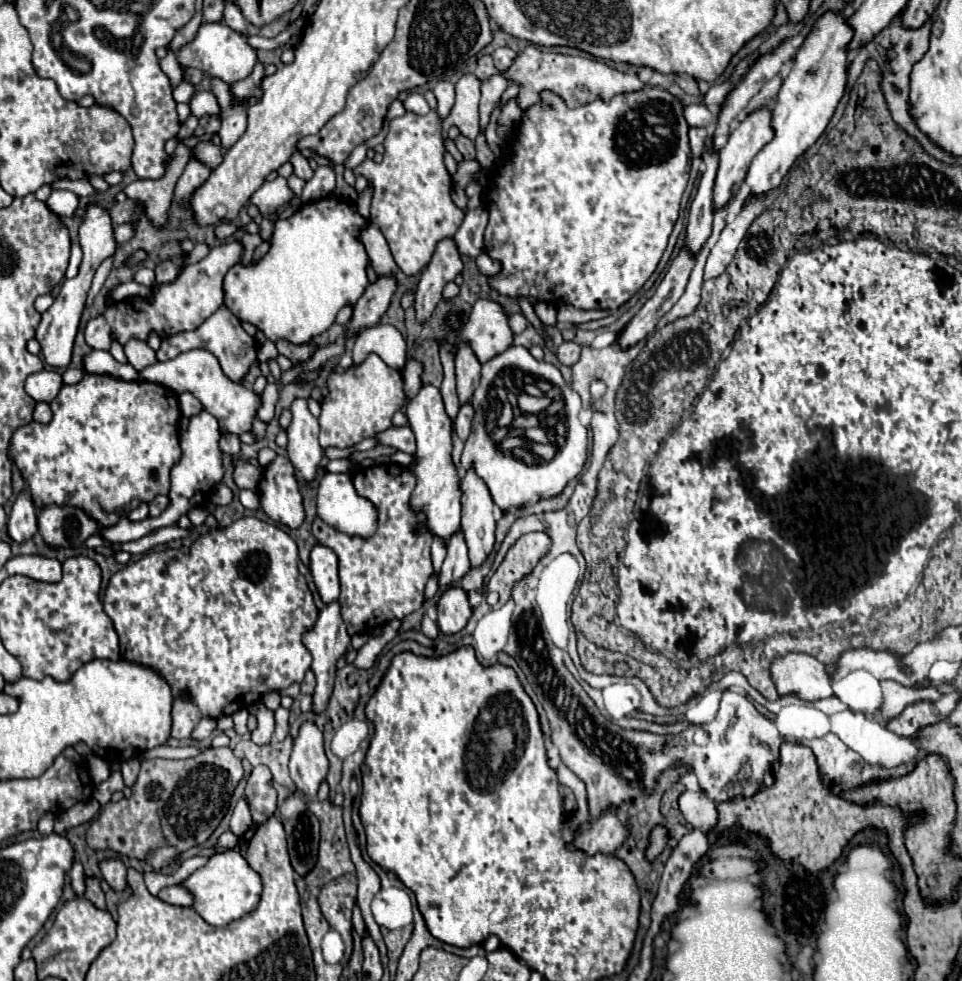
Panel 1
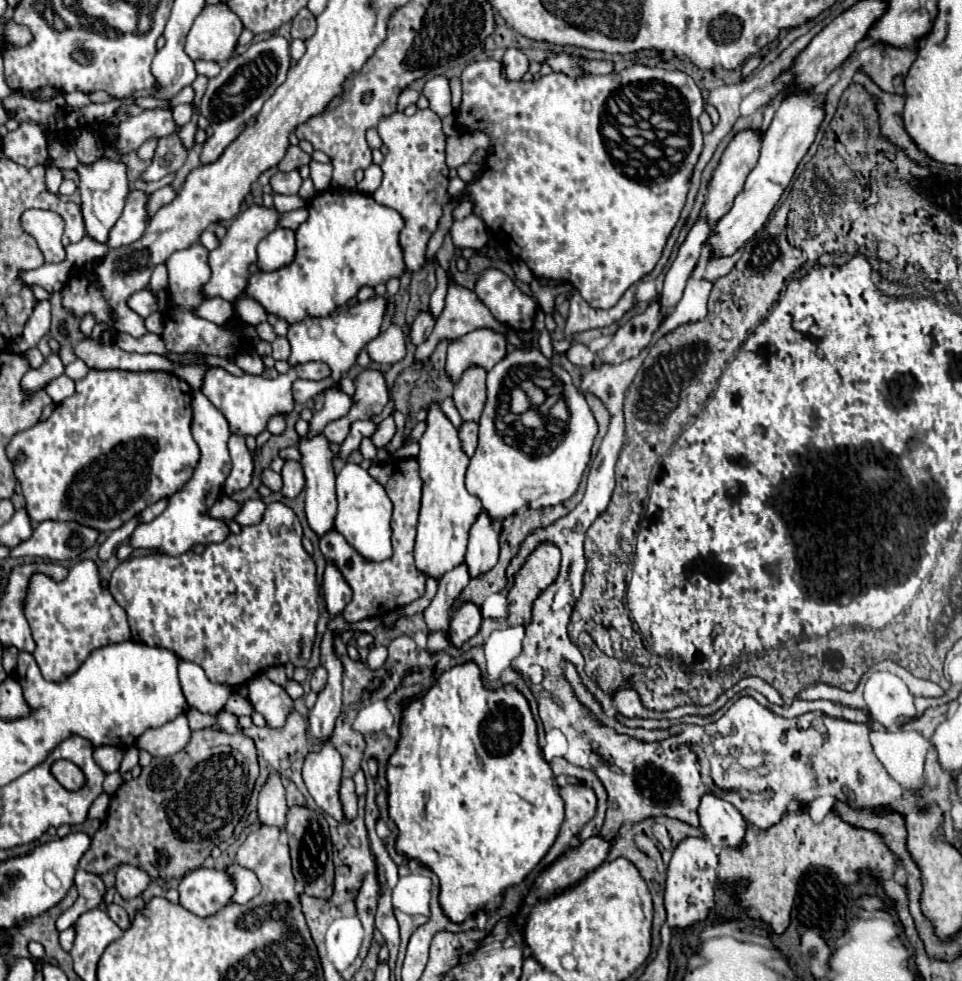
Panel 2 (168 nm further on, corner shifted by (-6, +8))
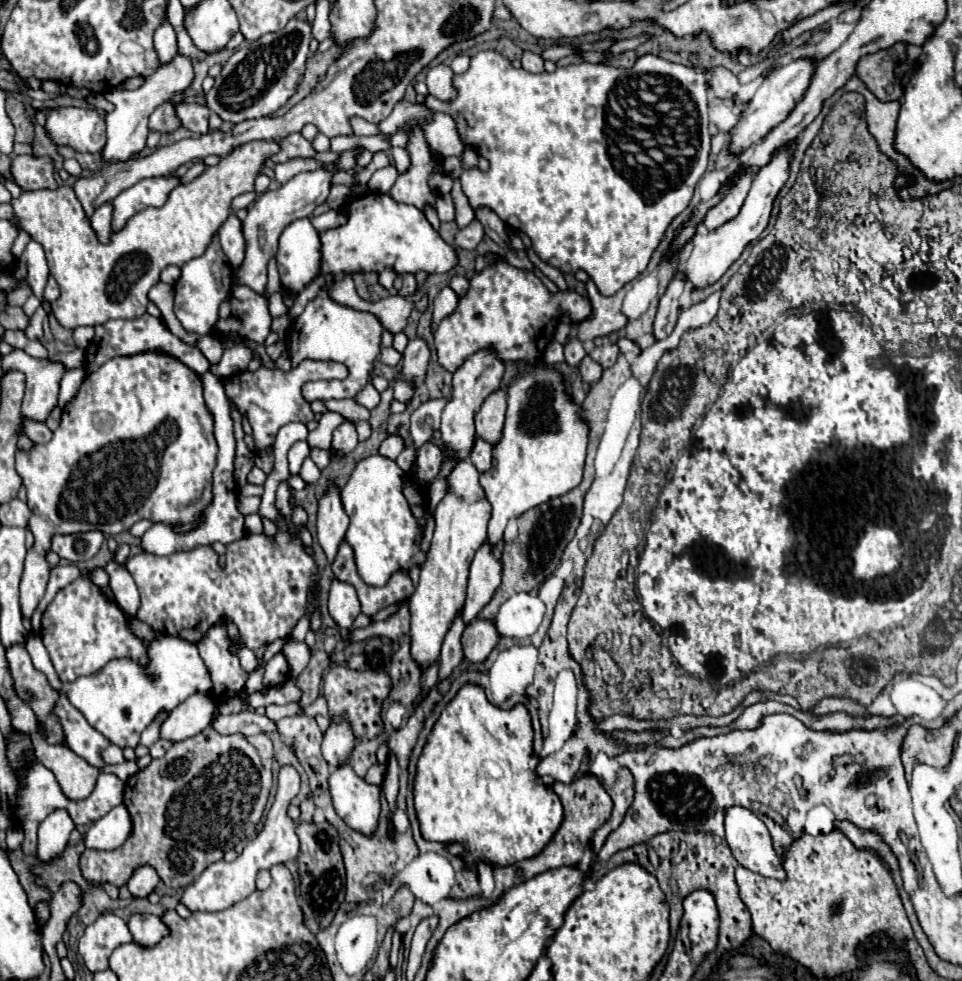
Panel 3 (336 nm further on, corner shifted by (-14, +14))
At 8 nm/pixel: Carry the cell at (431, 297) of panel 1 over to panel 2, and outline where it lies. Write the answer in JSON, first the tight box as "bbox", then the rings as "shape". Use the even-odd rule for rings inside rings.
{"bbox":[410,312,434,346],"shape":[[[430,312],[418,314],[418,318],[414,320],[414,324],[410,328],[410,342],[414,346],[420,346],[432,334],[432,328],[434,328],[434,318],[430,316]]]}

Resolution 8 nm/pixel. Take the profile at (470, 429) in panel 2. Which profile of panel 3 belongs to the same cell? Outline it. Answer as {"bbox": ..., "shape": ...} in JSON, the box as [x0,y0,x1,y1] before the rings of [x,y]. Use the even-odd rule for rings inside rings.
{"bbox":[470,436,492,470],"shape":[[[476,436],[476,444],[472,446],[470,452],[470,462],[480,470],[488,470],[490,462],[492,462],[492,444],[488,444],[486,440],[480,440],[480,436]]]}

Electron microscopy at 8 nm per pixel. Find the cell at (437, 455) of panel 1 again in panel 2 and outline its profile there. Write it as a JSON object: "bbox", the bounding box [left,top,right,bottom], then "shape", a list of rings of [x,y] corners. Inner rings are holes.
{"bbox":[416,404,482,580],"shape":[[[438,404],[428,406],[428,428],[420,438],[420,476],[424,480],[422,488],[422,508],[418,518],[418,536],[416,536],[416,568],[428,576],[440,580],[446,572],[454,570],[464,562],[468,530],[482,512],[480,500],[468,494],[464,486],[464,476],[470,458],[460,450],[458,430],[444,418]]]}

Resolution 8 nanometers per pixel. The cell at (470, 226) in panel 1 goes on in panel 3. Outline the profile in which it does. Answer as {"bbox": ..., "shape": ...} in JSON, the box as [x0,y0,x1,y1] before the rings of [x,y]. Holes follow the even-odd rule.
{"bbox":[456,220,484,250],"shape":[[[472,220],[466,228],[462,228],[456,234],[456,246],[464,248],[464,250],[476,250],[476,246],[482,242],[484,238],[484,226],[480,224],[480,220]]]}

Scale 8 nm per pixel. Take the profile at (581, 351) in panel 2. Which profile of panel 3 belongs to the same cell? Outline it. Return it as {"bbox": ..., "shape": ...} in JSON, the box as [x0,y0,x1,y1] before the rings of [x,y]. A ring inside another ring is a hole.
{"bbox":[578,356,602,384],"shape":[[[584,356],[584,360],[580,362],[578,368],[580,368],[580,374],[582,374],[584,382],[588,382],[588,384],[594,384],[602,374],[600,364],[596,364],[596,360],[592,360],[590,356]]]}

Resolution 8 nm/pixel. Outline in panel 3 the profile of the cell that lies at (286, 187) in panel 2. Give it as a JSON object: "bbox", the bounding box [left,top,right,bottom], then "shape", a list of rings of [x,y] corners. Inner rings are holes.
{"bbox":[274,158,320,184],"shape":[[[294,158],[294,160],[288,160],[284,164],[276,164],[274,172],[276,172],[276,180],[280,184],[284,184],[290,178],[294,178],[296,174],[300,174],[300,172],[312,172],[318,166],[320,166],[320,162],[314,160],[314,158]]]}

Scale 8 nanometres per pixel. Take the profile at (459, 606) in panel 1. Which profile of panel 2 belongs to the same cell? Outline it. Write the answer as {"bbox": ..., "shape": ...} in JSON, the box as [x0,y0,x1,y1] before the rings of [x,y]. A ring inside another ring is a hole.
{"bbox":[448,602,482,648],"shape":[[[472,602],[462,604],[456,610],[456,614],[452,614],[452,626],[448,630],[450,644],[456,648],[462,648],[464,642],[468,642],[480,630],[480,624],[482,624],[480,610],[472,606]]]}

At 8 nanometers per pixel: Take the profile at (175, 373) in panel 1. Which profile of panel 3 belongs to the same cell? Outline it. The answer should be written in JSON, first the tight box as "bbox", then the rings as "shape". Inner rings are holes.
{"bbox":[224,360,348,450],"shape":[[[302,360],[296,368],[282,372],[282,370],[270,370],[266,366],[260,366],[256,372],[240,372],[236,376],[230,376],[224,380],[224,390],[228,400],[238,408],[242,416],[248,418],[252,430],[254,430],[254,442],[258,450],[264,450],[274,444],[276,432],[288,424],[288,422],[310,422],[314,420],[314,412],[310,404],[300,394],[300,388],[308,380],[344,380],[348,376],[348,368],[340,362],[322,362],[322,360]]]}

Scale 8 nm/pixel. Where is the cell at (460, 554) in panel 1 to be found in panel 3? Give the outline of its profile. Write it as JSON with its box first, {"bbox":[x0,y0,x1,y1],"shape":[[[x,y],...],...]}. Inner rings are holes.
{"bbox":[438,616,464,680],"shape":[[[456,616],[456,620],[452,622],[452,628],[448,630],[446,638],[444,638],[444,644],[442,644],[442,652],[440,652],[440,672],[438,672],[438,678],[444,680],[450,676],[450,672],[458,666],[458,662],[464,658],[464,652],[462,652],[462,644],[460,644],[460,636],[462,636],[462,630],[464,630],[464,620],[462,616]]]}

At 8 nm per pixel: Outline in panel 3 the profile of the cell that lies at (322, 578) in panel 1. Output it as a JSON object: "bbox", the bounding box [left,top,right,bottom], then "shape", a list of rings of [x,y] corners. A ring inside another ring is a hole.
{"bbox":[328,578,360,630],"shape":[[[334,578],[330,588],[330,598],[328,598],[328,610],[334,622],[346,630],[352,624],[352,620],[360,614],[356,588],[352,588],[352,584],[340,584],[340,580]]]}

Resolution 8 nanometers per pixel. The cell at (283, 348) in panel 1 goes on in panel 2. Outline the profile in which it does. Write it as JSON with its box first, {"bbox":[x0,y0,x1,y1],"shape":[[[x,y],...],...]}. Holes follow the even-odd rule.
{"bbox":[286,296,386,404],"shape":[[[374,296],[366,302],[358,302],[354,308],[342,310],[338,314],[334,312],[334,314],[324,316],[324,318],[304,318],[302,322],[292,324],[290,330],[288,330],[288,336],[286,336],[288,342],[290,342],[290,348],[292,348],[288,364],[294,366],[294,364],[300,364],[300,362],[316,360],[316,362],[326,362],[332,370],[330,380],[315,382],[296,380],[292,386],[294,402],[304,404],[310,398],[314,398],[316,394],[338,386],[338,380],[342,378],[342,374],[348,372],[356,364],[356,358],[358,358],[360,350],[380,334],[380,328],[382,328],[382,322],[384,322],[384,312],[386,312],[386,298]],[[314,324],[318,324],[322,328],[322,332],[316,338],[312,338],[310,332],[308,332],[308,328],[314,326]]]}

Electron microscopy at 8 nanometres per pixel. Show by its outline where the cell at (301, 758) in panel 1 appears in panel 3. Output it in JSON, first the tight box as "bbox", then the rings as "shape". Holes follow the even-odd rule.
{"bbox":[330,762,380,834],"shape":[[[348,762],[330,770],[330,796],[336,814],[354,830],[372,834],[380,814],[380,786],[366,784]]]}

